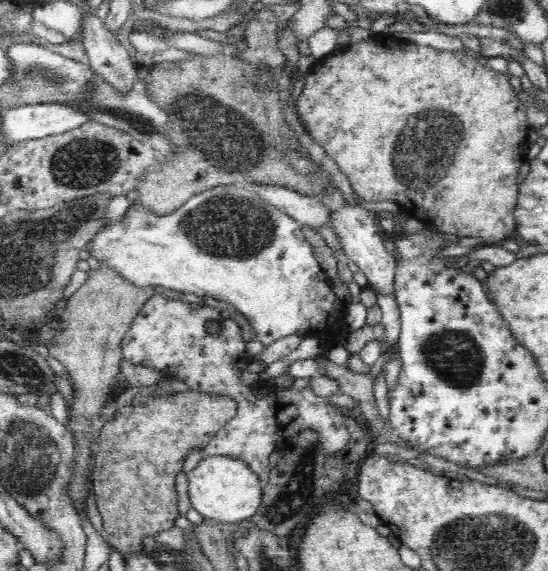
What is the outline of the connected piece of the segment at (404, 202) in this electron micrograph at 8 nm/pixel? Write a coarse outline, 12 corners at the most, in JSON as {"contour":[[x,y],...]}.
{"contour":[[389,33],[297,114],[361,199],[501,244],[523,101],[477,52]]}

